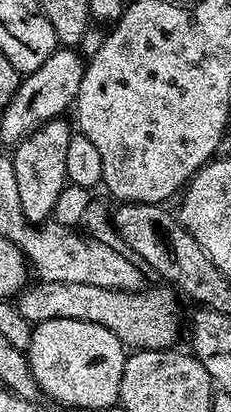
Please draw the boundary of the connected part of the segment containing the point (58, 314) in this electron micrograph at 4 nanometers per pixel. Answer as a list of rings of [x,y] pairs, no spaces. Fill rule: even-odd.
[[[39,280],[37,284],[27,284],[16,297],[20,315],[24,315],[24,319],[31,323],[48,319],[80,319],[88,323],[100,323],[100,327],[108,327],[108,331],[112,331],[112,335],[116,335],[123,346],[134,351],[172,349],[179,344],[177,341],[182,333],[182,309],[178,306],[179,294],[173,288],[143,287],[136,293],[125,293],[119,289],[92,287],[88,283]]]

